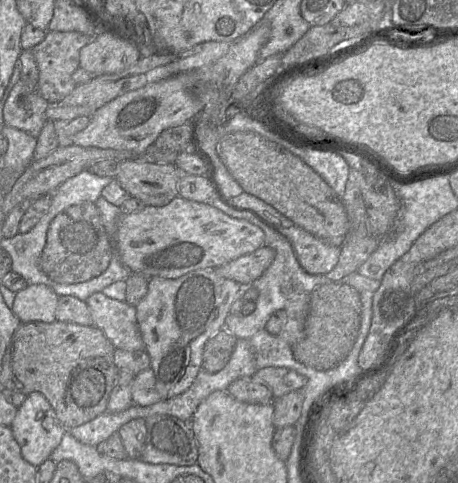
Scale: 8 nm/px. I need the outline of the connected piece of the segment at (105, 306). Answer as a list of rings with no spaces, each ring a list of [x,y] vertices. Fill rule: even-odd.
[[[102,292],[93,293],[85,302],[93,325],[104,333],[115,349],[145,350],[135,306],[106,297]]]

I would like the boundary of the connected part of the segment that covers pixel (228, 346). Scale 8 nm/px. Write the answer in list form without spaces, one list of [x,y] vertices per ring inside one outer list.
[[[224,329],[213,335],[204,348],[202,369],[209,373],[222,370],[231,358],[237,339]]]

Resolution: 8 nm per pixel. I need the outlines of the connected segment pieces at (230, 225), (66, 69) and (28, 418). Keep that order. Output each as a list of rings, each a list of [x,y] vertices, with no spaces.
[[[176,196],[172,201],[164,206],[145,206],[142,210],[131,214],[121,214],[118,222],[117,232],[115,235],[115,250],[117,251],[121,262],[131,271],[131,273],[141,273],[147,278],[161,277],[165,279],[177,279],[191,271],[198,269],[215,269],[228,262],[231,262],[243,255],[252,253],[264,245],[265,235],[263,230],[242,219],[231,217],[209,203],[195,202]]]
[[[46,31],[43,41],[31,49],[38,69],[38,91],[49,104],[59,103],[75,89],[72,74],[79,67],[80,50],[94,41],[95,36],[80,32]]]
[[[31,392],[17,408],[10,428],[25,461],[39,467],[49,459],[67,429],[55,417],[48,400],[40,392]]]

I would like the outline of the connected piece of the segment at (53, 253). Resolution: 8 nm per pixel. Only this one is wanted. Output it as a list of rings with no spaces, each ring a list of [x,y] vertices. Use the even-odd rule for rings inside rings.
[[[92,202],[73,205],[60,212],[50,223],[40,257],[40,269],[54,282],[75,284],[102,274],[114,254],[114,242],[104,227],[100,212]]]

